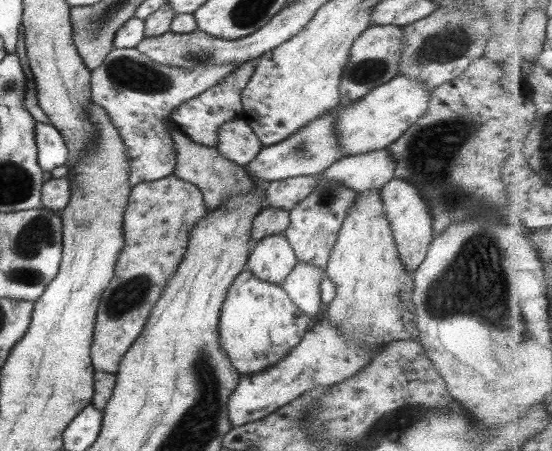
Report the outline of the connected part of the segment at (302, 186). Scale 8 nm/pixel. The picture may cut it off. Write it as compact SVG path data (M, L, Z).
M297 176L271 181L266 185L265 205L289 212L315 188L315 183L313 176Z

